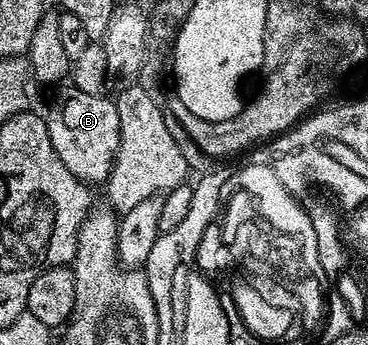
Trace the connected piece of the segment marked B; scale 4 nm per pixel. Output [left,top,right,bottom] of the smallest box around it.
[46,88,121,184]

